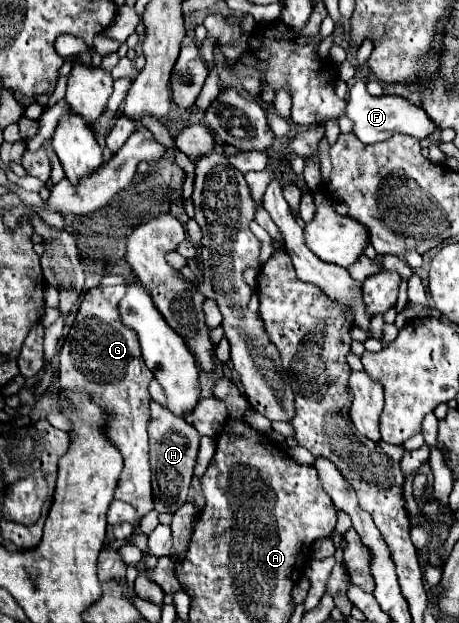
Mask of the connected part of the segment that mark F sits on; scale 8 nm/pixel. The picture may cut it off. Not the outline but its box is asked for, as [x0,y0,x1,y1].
[346,77,438,143]

